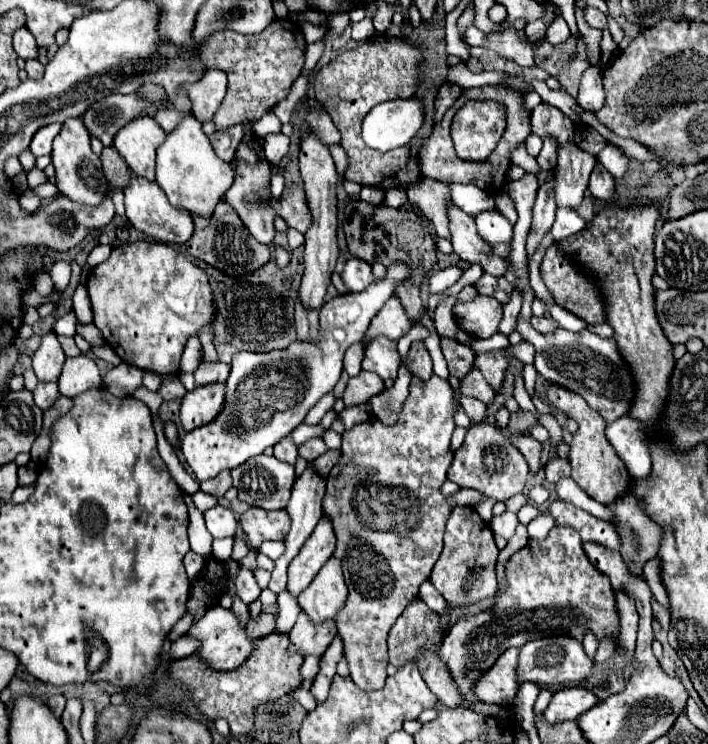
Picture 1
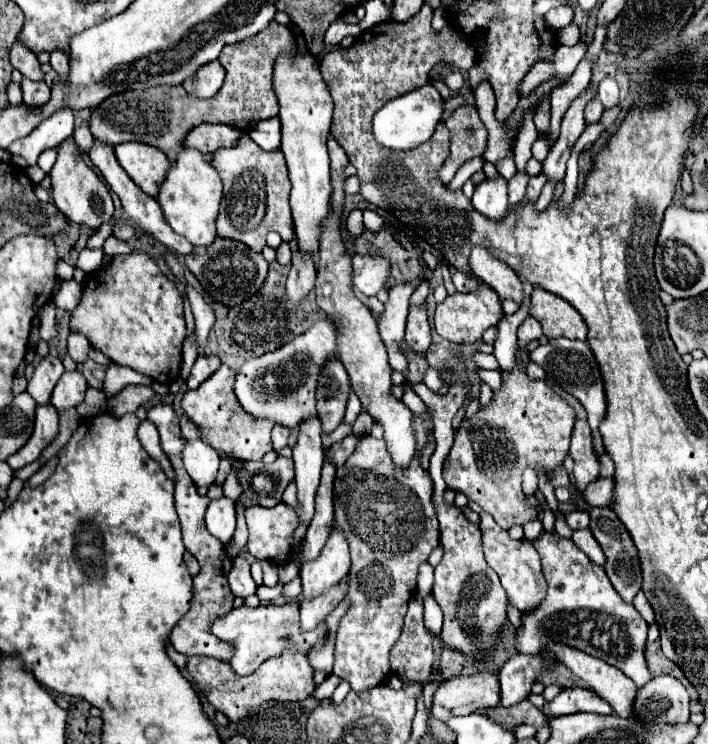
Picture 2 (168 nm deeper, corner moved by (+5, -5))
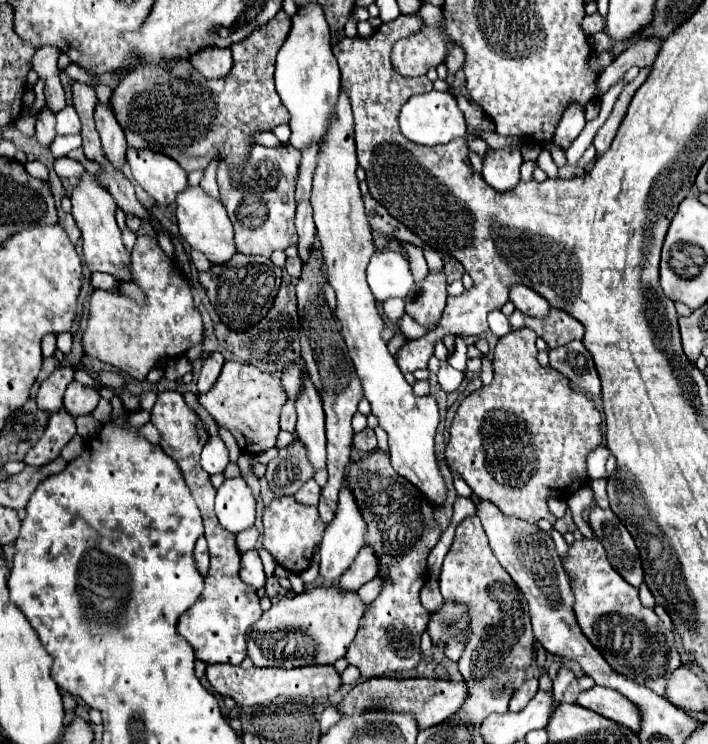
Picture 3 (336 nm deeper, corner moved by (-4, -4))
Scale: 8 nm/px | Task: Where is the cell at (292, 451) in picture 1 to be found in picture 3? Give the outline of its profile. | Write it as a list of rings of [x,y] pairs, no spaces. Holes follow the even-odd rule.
[[[286,402],[282,408],[282,416],[280,416],[280,430],[286,432],[296,432],[296,410],[292,406],[292,402]]]

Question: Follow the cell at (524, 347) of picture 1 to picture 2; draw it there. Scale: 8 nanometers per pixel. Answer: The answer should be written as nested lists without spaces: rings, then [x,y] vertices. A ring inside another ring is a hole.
[[[473,353],[471,361],[481,367],[481,369],[499,369],[499,363],[493,359],[493,355],[485,355],[485,353]]]

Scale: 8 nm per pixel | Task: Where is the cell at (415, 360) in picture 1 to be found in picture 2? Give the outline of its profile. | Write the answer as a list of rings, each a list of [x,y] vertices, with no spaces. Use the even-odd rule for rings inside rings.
[[[427,303],[409,305],[405,339],[413,351],[425,353],[429,349],[431,333],[429,333],[429,321],[427,321]]]

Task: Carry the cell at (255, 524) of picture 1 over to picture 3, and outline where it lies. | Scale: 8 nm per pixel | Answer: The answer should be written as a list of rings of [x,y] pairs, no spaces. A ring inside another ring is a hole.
[[[292,496],[274,498],[272,504],[264,508],[262,522],[264,522],[262,544],[274,556],[274,560],[294,574],[306,570],[312,556],[314,556],[314,550],[316,550],[316,546],[324,534],[324,526],[320,524],[318,508],[298,504]]]

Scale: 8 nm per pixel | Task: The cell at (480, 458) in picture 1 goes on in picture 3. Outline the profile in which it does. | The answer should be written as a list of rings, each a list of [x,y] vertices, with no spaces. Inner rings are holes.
[[[520,328],[520,332],[510,332],[502,336],[494,350],[494,380],[460,404],[456,418],[450,426],[450,440],[446,444],[448,468],[458,472],[472,492],[496,504],[502,514],[528,520],[530,524],[546,518],[552,524],[556,518],[546,506],[548,496],[568,500],[576,488],[588,482],[586,474],[586,454],[600,446],[600,412],[594,402],[568,386],[568,378],[554,368],[544,368],[536,360],[536,332],[530,328]]]

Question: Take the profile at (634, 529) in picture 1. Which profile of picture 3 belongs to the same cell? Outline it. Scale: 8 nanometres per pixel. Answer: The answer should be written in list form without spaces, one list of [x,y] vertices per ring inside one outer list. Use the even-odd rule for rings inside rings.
[[[594,506],[590,512],[590,526],[596,532],[596,538],[606,548],[612,568],[628,584],[638,588],[644,580],[644,572],[642,572],[638,548],[626,526],[618,520],[618,516],[610,508],[602,510],[598,506]]]

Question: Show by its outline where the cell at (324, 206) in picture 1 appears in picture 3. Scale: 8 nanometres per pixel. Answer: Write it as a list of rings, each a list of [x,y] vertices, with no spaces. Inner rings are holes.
[[[308,4],[292,18],[292,30],[276,58],[276,92],[290,112],[290,144],[300,152],[314,142],[322,146],[336,112],[340,70],[330,48],[330,30],[318,4]]]

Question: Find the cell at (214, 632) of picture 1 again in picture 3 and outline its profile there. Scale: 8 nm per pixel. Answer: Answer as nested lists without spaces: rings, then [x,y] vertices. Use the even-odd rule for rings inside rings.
[[[314,588],[296,598],[282,598],[266,610],[248,632],[248,658],[258,668],[280,666],[298,668],[310,664],[334,664],[344,658],[356,636],[358,622],[366,606],[360,604],[356,592],[340,592],[332,588]]]

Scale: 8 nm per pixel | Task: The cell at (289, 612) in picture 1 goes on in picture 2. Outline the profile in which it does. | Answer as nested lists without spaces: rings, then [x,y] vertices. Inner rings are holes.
[[[299,575],[295,577],[295,581],[289,581],[289,583],[285,585],[283,595],[285,595],[289,601],[297,601],[297,597],[301,595],[301,577],[299,577]]]

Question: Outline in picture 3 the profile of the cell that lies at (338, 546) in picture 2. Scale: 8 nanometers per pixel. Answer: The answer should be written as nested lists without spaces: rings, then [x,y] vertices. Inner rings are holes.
[[[344,482],[342,490],[340,490],[340,498],[338,498],[338,510],[334,520],[330,522],[330,526],[324,532],[324,538],[320,542],[320,578],[328,584],[334,584],[354,562],[356,554],[360,552],[360,548],[364,546],[364,532],[366,532],[366,524],[360,516],[360,510],[356,506],[356,502],[352,500],[352,492],[348,490],[348,484]]]

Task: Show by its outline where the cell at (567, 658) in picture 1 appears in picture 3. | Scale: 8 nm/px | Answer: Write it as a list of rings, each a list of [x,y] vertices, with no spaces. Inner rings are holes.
[[[534,678],[524,680],[524,684],[514,692],[512,700],[510,700],[510,710],[512,712],[520,712],[522,708],[526,708],[526,704],[532,700],[532,696],[538,692],[538,684],[534,684]]]

